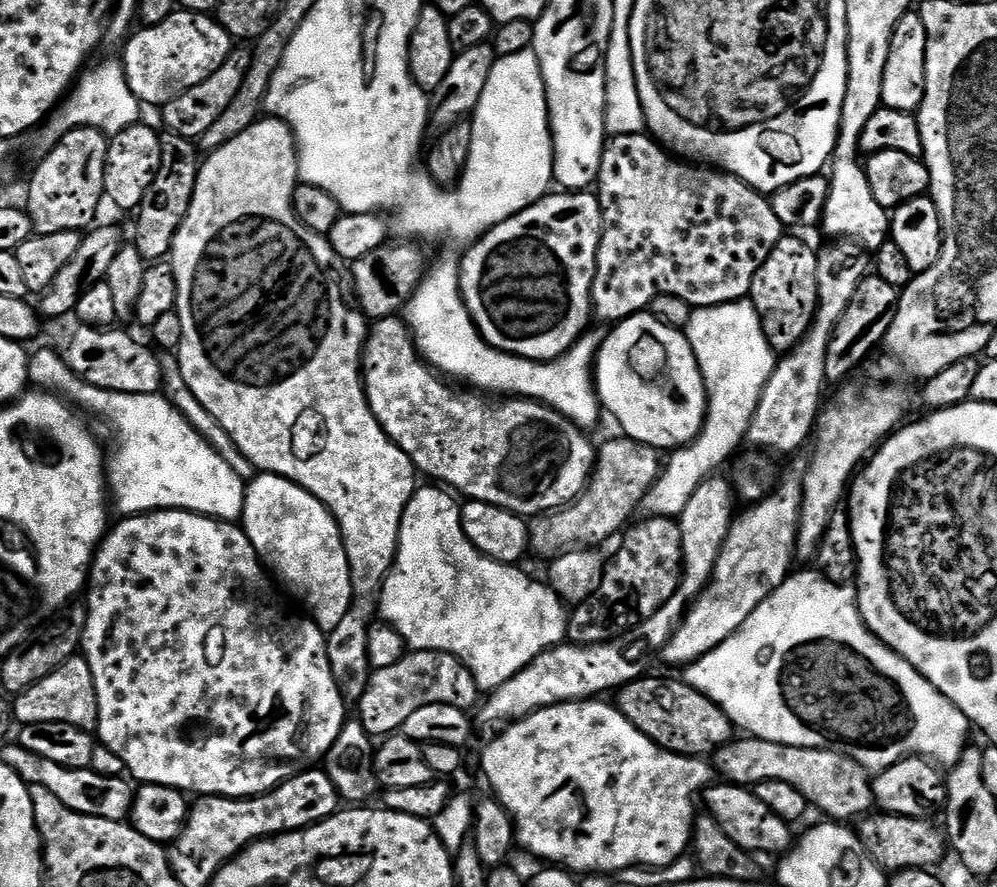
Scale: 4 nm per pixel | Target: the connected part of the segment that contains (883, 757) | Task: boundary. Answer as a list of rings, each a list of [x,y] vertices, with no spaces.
[[[793,571],[788,579],[784,580],[772,595],[766,597],[761,605],[750,614],[745,624],[732,636],[726,638],[726,642],[722,642],[714,650],[710,650],[702,659],[695,660],[691,666],[685,667],[682,679],[688,684],[693,684],[698,691],[706,694],[706,698],[715,702],[732,719],[733,725],[737,729],[745,728],[743,731],[747,735],[756,736],[759,740],[778,742],[799,748],[825,748],[831,752],[840,752],[854,762],[861,764],[872,774],[882,771],[883,768],[894,766],[894,762],[905,760],[908,756],[919,756],[940,766],[956,764],[969,743],[970,725],[968,719],[962,714],[962,710],[958,710],[958,706],[950,703],[922,674],[918,674],[918,670],[914,670],[914,666],[910,666],[910,662],[906,662],[906,658],[902,658],[893,648],[886,647],[866,627],[863,618],[860,617],[858,592],[852,584],[835,584],[821,576],[819,571],[811,571]]]

